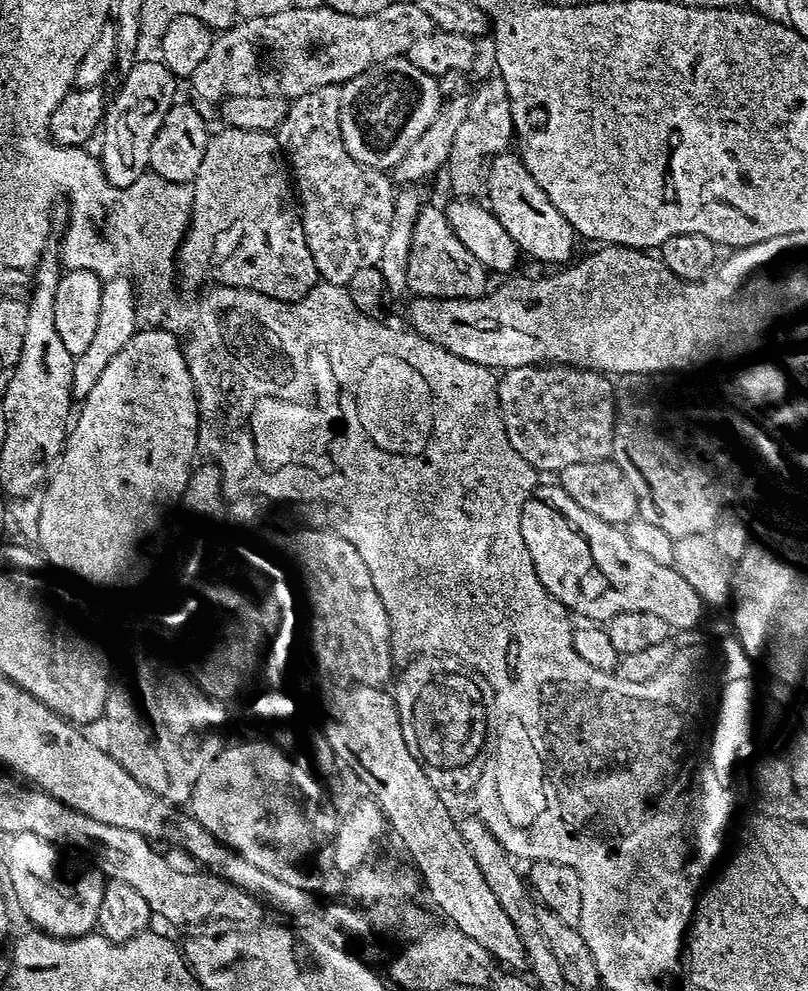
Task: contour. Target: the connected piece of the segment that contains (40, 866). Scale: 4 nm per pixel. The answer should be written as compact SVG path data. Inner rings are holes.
M17 835L12 844L12 853L8 856L8 876L12 879L12 888L16 891L16 900L24 904L24 912L33 920L33 925L43 931L61 938L86 936L97 925L96 914L102 900L102 890L106 880L95 867L83 868L80 864L64 864L60 857L61 849L46 838Z

